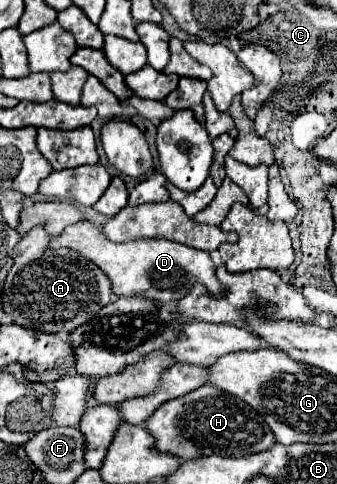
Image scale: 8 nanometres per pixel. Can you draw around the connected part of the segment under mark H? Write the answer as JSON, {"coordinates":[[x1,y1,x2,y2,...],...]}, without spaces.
{"coordinates":[[213,384,199,386,183,398,173,398,161,404,161,408,157,408,149,416,149,420,145,420,145,428,149,430,149,434,153,434,159,452,173,454,183,460,211,454,249,456,269,450,271,444,275,444,275,436,261,414,257,414,241,398]]}

